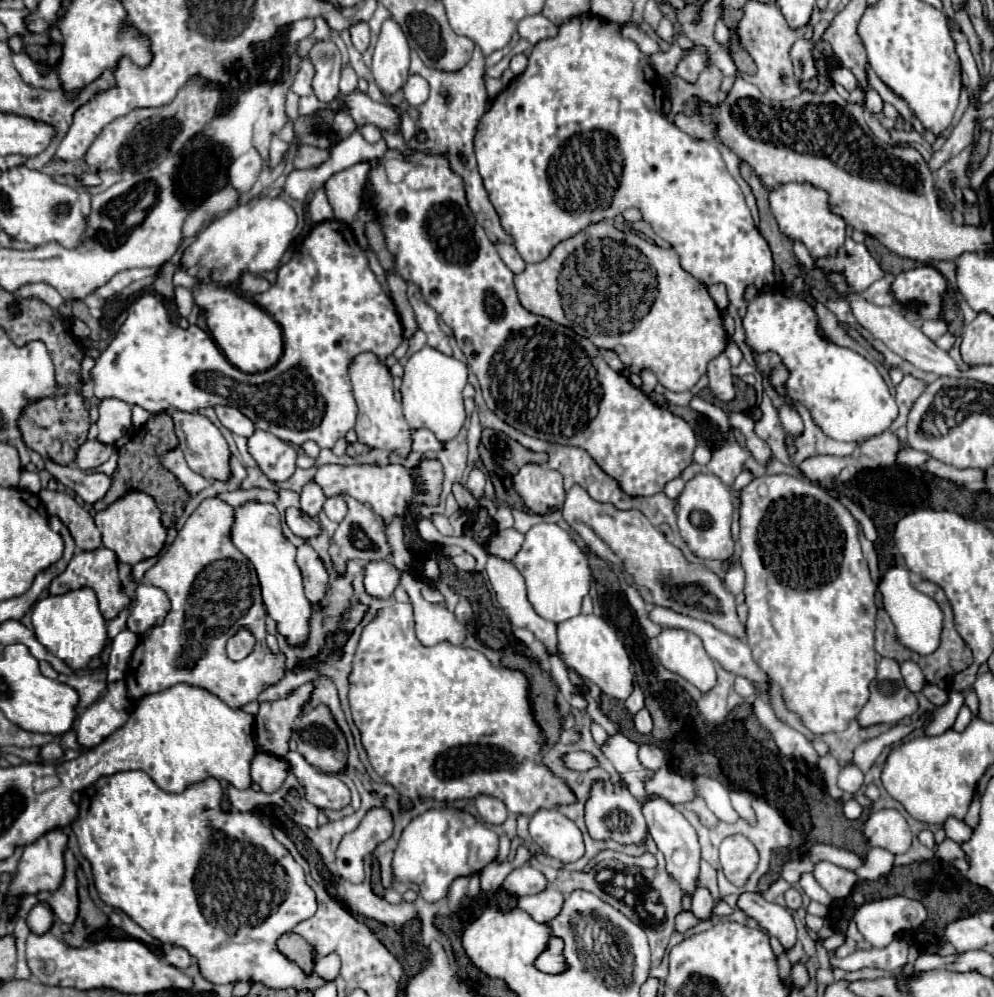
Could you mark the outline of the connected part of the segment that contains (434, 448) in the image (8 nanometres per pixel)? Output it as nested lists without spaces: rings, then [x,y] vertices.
[[[414,430],[412,434],[412,450],[416,452],[440,452],[444,450],[444,442],[440,442],[430,430]]]

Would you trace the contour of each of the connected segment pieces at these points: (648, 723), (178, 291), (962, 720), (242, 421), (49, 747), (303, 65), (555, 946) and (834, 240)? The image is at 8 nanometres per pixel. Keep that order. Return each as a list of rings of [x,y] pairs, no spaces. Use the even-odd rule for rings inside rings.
[[[646,708],[640,710],[640,712],[634,716],[634,720],[636,720],[636,728],[638,728],[640,732],[644,732],[644,734],[650,734],[650,732],[652,732],[652,718],[650,718],[650,714],[648,714]]]
[[[178,286],[178,288],[174,288],[174,296],[176,296],[176,304],[178,304],[178,310],[180,310],[180,316],[188,318],[190,310],[192,310],[192,306],[194,306],[194,296],[192,296],[192,292],[190,292],[188,288]]]
[[[964,704],[962,708],[960,708],[960,714],[958,714],[958,718],[956,718],[956,722],[954,722],[954,730],[958,730],[958,732],[962,732],[968,724],[970,724],[970,720],[972,720],[972,712],[970,712],[970,708]]]
[[[216,406],[216,414],[218,414],[218,420],[222,422],[222,426],[226,426],[236,436],[250,438],[254,434],[254,430],[256,430],[252,420],[246,418],[242,412],[238,412],[232,406]]]
[[[50,742],[50,744],[46,744],[42,748],[42,758],[48,760],[48,762],[54,762],[54,760],[58,760],[62,756],[64,756],[64,748],[58,742]]]
[[[302,58],[292,80],[292,92],[296,92],[298,96],[312,94],[312,78],[314,78],[314,68],[308,58]]]
[[[550,936],[546,948],[538,956],[538,960],[534,960],[534,968],[538,968],[540,972],[546,972],[546,974],[566,972],[568,964],[566,964],[566,958],[562,956],[562,950],[564,950],[564,940],[558,936]]]
[[[784,184],[770,192],[770,210],[780,226],[780,232],[790,240],[800,240],[812,258],[836,254],[846,236],[846,222],[830,212],[828,194],[810,184]]]

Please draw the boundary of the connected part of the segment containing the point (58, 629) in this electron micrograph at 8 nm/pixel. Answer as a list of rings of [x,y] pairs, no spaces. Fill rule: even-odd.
[[[78,588],[60,596],[46,596],[38,600],[32,610],[32,624],[38,642],[74,670],[84,670],[90,660],[104,650],[108,640],[106,620],[98,608],[98,598],[90,588]]]

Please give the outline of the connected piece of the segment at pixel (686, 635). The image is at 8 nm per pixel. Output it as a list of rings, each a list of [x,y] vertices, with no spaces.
[[[662,628],[658,634],[656,656],[664,668],[686,678],[702,692],[708,692],[716,684],[714,662],[706,654],[702,640],[692,632]]]

